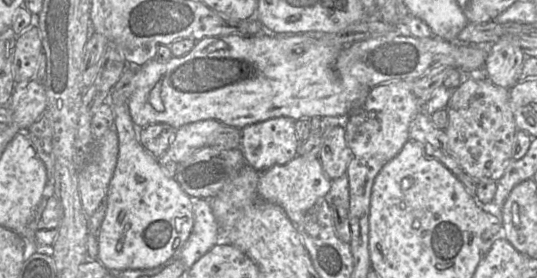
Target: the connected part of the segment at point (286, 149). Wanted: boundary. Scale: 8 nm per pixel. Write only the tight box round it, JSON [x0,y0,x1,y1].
[239,117,300,171]

